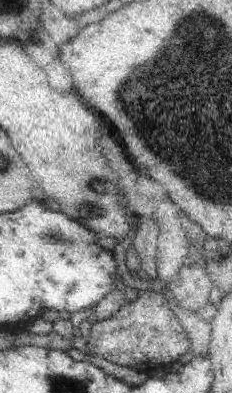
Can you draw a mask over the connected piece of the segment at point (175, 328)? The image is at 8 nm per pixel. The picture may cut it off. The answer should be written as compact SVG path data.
M148 290L140 291L140 298L136 302L126 303L113 317L109 317L105 321L99 321L99 323L93 323L90 335L89 350L95 356L103 357L103 359L107 359L109 363L115 363L115 365L127 366L133 369L139 368L142 371L179 361L181 355L190 352L192 347L189 334L173 313L167 297Z

